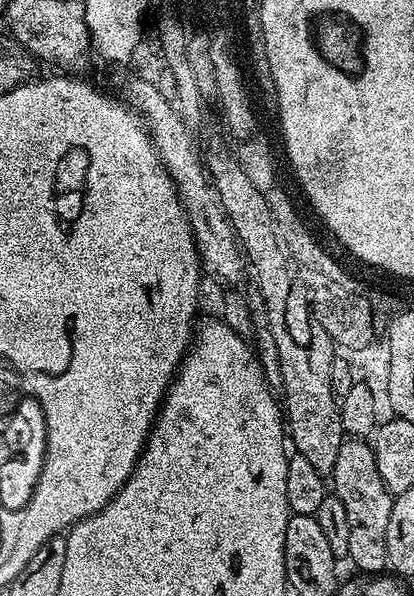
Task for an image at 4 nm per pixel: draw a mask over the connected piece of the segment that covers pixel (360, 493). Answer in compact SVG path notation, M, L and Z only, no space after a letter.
M347 438L340 445L340 453L336 453L336 465L332 472L332 493L340 497L344 505L344 513L348 517L348 559L354 562L359 572L382 573L387 570L386 534L388 533L388 517L392 517L392 505L395 496L387 491L380 477L380 469L376 467L374 448L365 438Z

